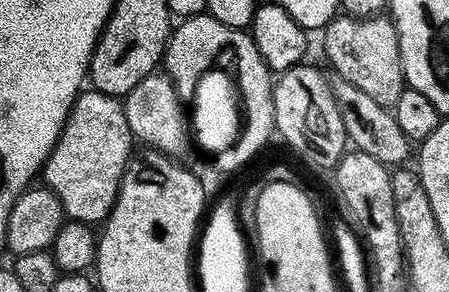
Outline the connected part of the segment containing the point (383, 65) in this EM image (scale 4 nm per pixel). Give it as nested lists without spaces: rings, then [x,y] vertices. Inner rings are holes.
[[[336,16],[324,27],[322,36],[322,46],[326,49],[326,58],[335,70],[335,75],[348,80],[348,84],[360,88],[360,92],[367,96],[372,96],[376,104],[392,108],[396,100],[400,100],[402,93],[408,89],[404,64],[400,58],[400,40],[393,18]]]

